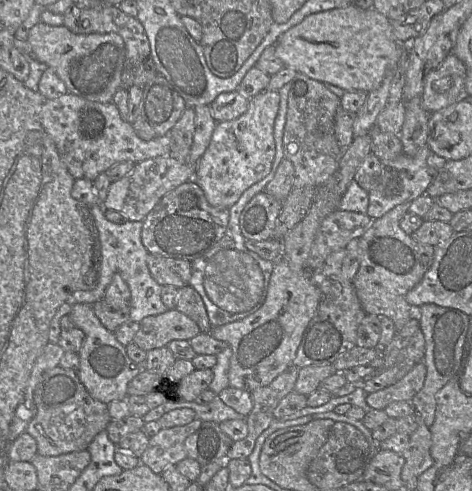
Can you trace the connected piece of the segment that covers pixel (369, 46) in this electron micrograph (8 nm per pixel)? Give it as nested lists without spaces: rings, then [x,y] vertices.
[[[354,4],[307,16],[281,35],[274,46],[284,67],[345,91],[368,93],[380,86],[389,70],[394,72],[404,50],[392,37],[389,19],[374,8],[361,9]]]

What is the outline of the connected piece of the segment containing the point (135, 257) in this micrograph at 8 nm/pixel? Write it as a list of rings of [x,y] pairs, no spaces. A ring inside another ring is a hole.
[[[94,204],[92,213],[98,228],[98,238],[101,243],[102,265],[98,284],[92,290],[79,290],[70,295],[67,302],[71,305],[75,303],[93,304],[103,299],[107,287],[115,274],[120,274],[128,284],[131,292],[130,298],[130,319],[140,322],[147,316],[158,315],[168,310],[162,300],[162,286],[152,276],[149,266],[149,251],[142,243],[141,233],[142,221],[126,221],[117,224],[109,221],[105,216],[106,209],[101,204]]]

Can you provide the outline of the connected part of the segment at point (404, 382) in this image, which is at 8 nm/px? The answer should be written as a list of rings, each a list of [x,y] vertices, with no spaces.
[[[423,362],[417,363],[400,380],[394,384],[367,395],[367,404],[377,410],[385,409],[389,404],[399,401],[411,402],[423,388],[427,368]]]

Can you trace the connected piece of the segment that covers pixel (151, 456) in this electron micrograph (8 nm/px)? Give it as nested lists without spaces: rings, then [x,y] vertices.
[[[196,418],[186,425],[162,428],[156,435],[150,437],[148,446],[140,457],[141,464],[160,475],[167,466],[177,465],[188,457],[185,441],[202,422]]]

